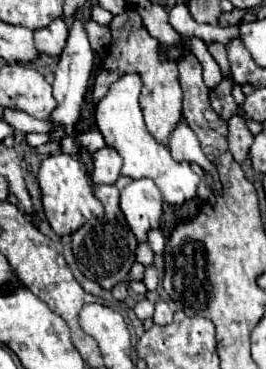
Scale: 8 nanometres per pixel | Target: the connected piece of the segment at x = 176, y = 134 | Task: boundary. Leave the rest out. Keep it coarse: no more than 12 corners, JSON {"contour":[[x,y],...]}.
{"contour":[[185,119],[169,135],[175,161],[195,161],[221,191],[217,167],[205,157]]}

